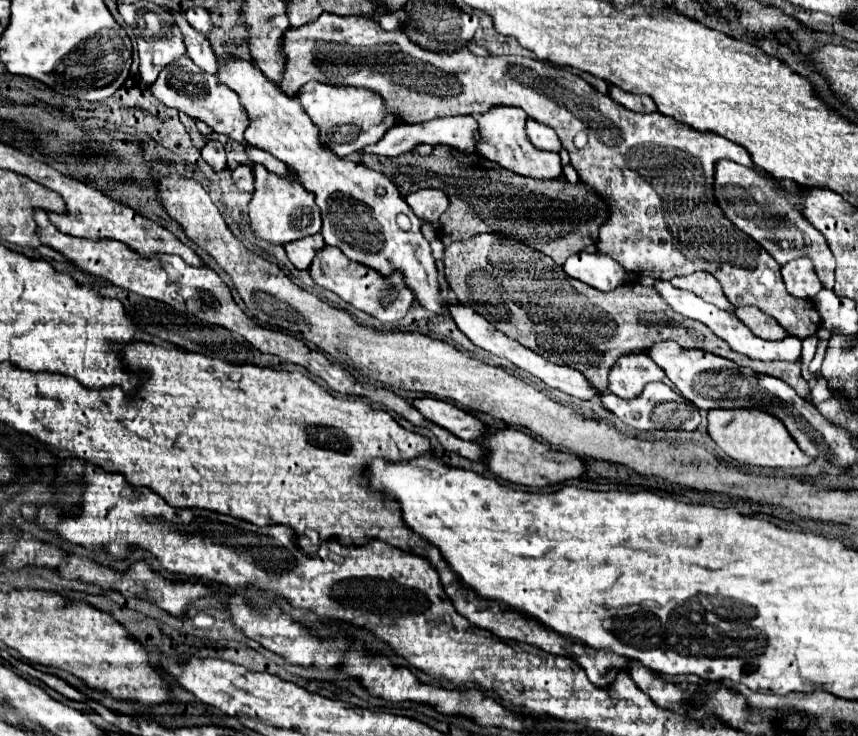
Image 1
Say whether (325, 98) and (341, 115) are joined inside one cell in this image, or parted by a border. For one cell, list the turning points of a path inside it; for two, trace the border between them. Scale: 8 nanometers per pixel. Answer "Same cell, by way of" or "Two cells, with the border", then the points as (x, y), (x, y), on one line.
Same cell, by way of (333, 110)

